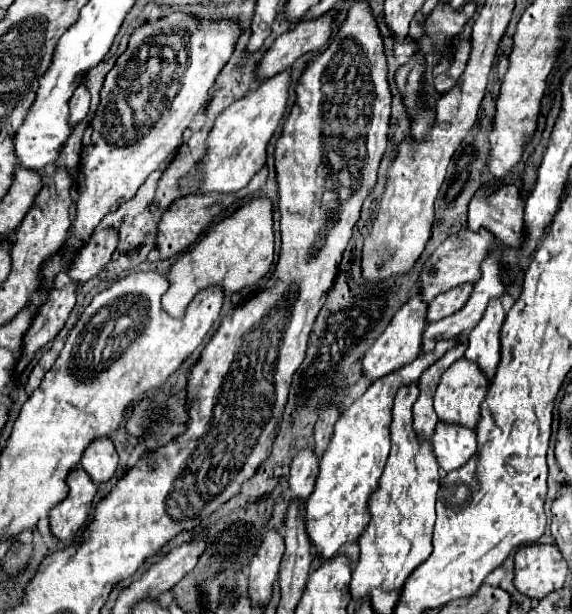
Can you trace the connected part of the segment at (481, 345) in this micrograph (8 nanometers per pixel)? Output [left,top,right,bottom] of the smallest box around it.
[466,299,504,381]

